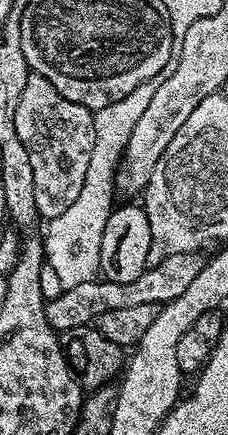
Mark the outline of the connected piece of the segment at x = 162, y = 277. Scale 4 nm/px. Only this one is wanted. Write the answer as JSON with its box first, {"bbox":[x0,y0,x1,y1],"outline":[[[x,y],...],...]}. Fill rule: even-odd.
{"bbox":[45,251,205,332],"outline":[[[199,251],[174,253],[173,256],[162,260],[161,264],[144,270],[142,276],[128,284],[114,284],[108,279],[97,278],[94,281],[69,286],[58,297],[49,299],[45,303],[47,320],[58,332],[67,332],[74,327],[89,325],[102,312],[108,312],[111,309],[130,308],[131,305],[148,303],[164,305],[182,296],[205,264],[205,257]]]}

